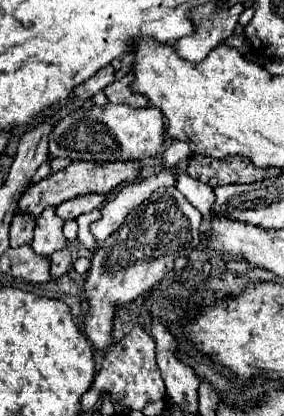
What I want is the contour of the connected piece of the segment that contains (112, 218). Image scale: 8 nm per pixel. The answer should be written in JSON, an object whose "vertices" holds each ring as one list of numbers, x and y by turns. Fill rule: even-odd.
{"vertices":[[168,169,154,177,148,177,144,181,134,181,134,183,124,185,114,197,110,197,104,203,102,219,90,225,90,231,96,237,96,241,104,243,104,239,124,223,124,217,136,205,144,203,150,197,150,193,154,193,160,187,172,187,172,185,174,185,174,177,170,175]]}

